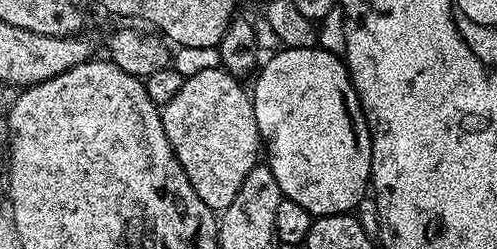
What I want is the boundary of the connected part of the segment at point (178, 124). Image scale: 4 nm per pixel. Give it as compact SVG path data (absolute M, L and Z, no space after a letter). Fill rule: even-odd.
M223 68L196 72L184 79L169 103L160 107L163 132L167 132L167 140L171 140L171 148L179 164L183 164L183 172L191 180L191 188L215 212L228 208L247 172L259 162L261 133L250 91L241 85Z

